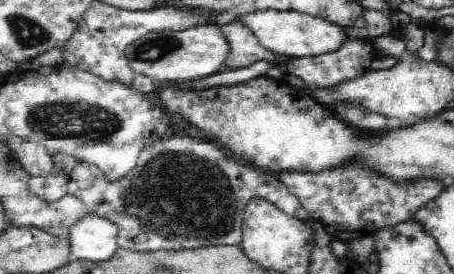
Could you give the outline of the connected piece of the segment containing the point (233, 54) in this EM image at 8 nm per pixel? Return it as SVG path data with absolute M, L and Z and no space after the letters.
M226 23L221 27L221 33L228 43L228 54L224 60L222 70L238 70L248 68L260 60L268 62L270 66L276 58L276 53L264 48L254 33L240 23Z

